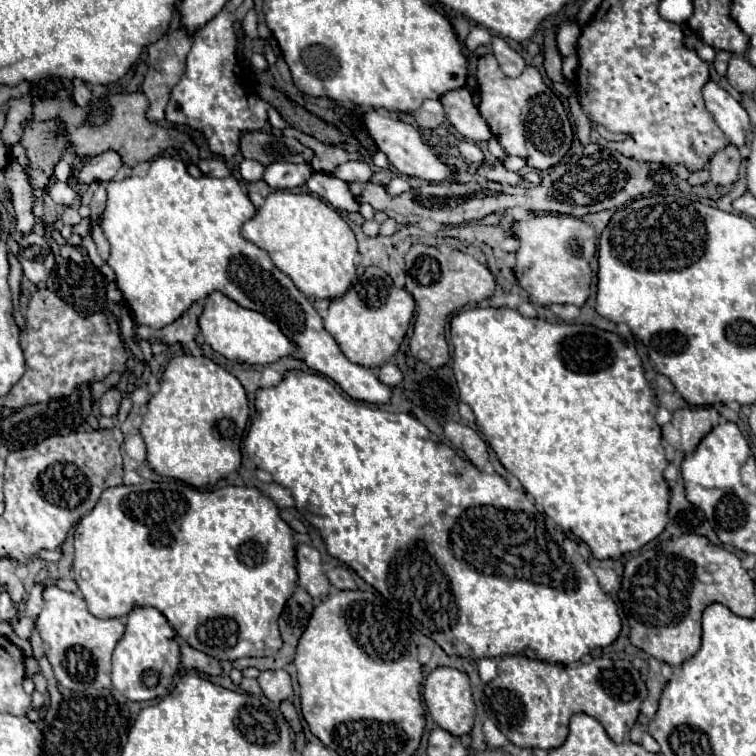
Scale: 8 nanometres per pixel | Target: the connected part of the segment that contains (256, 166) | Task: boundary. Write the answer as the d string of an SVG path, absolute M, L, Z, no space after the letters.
M244 159L240 163L240 173L246 181L260 181L262 175L264 175L264 167L258 163L258 161L252 161L252 159Z

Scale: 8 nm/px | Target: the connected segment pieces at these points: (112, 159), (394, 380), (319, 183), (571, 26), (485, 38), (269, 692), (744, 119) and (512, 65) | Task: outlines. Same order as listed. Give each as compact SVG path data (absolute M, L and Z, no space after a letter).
M106 151L106 153L100 153L92 159L86 159L82 169L78 171L76 179L78 183L92 183L92 181L110 181L120 169L124 167L124 161L120 157L120 153L116 151Z
M384 363L382 367L378 367L376 373L378 373L378 379L388 387L394 387L402 381L402 371L394 363Z
M312 173L312 177L306 181L306 187L314 195L318 195L320 199L336 207L338 211L352 213L352 211L358 211L360 207L354 195L348 191L348 185L330 173Z
M566 21L558 29L558 49L564 57L576 53L576 41L580 37L580 29L576 21Z
M474 27L472 31L470 31L470 35L466 37L466 47L470 49L470 51L474 51L480 45L488 45L490 43L490 33L484 29L484 27Z
M284 669L264 671L264 673L258 677L258 683L260 683L264 695L266 695L270 701L274 701L274 703L282 703L282 701L286 701L288 697L294 695L292 679L290 679L290 675L288 675Z
M708 81L702 89L706 109L716 119L718 127L724 131L726 139L738 149L746 145L746 137L750 133L750 119L746 109L736 101L730 93L720 89L714 81Z
M492 37L492 51L494 51L494 57L498 59L504 75L516 77L524 71L526 61L502 37Z

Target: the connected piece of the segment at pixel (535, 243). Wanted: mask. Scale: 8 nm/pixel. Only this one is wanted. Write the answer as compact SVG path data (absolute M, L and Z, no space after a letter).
M534 215L526 221L514 223L514 237L520 241L520 249L516 251L516 277L520 287L540 305L554 305L554 303L572 303L582 307L590 295L592 285L592 269L590 261L596 253L596 229L592 223L576 219L572 215Z

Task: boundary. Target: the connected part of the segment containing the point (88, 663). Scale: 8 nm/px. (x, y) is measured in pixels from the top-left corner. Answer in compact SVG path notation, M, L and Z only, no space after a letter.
M46 587L44 589L44 607L38 615L36 629L38 629L38 633L44 641L44 653L46 653L48 661L54 669L54 675L64 689L84 691L88 687L92 687L92 689L110 689L112 687L110 685L110 669L112 669L110 667L110 657L112 657L112 651L114 651L116 643L124 635L124 623L120 619L116 619L116 617L98 619L86 609L86 601L80 595L64 591L60 587Z

